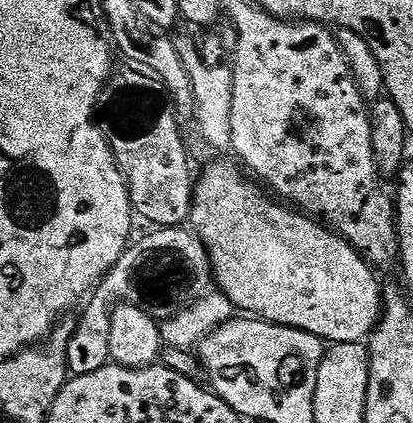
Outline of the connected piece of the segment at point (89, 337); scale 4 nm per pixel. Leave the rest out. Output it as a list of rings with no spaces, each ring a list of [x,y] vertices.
[[[183,226],[159,228],[138,240],[139,237],[123,251],[119,261],[99,281],[86,301],[83,317],[78,317],[75,333],[67,347],[67,370],[71,376],[94,374],[111,360],[109,332],[111,312],[116,304],[132,304],[163,322],[180,312],[179,300],[200,300],[212,291],[211,259],[207,257],[207,247],[194,231]]]

